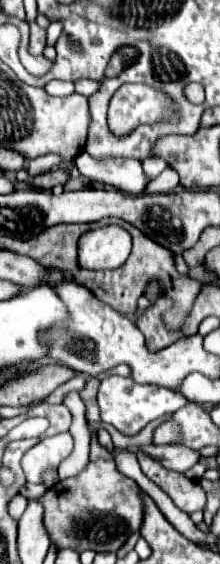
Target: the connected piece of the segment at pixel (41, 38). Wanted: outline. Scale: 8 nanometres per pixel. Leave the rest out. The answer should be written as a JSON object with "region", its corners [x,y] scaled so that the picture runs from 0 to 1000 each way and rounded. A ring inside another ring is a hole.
{"region":[[[132,39],[141,46],[141,74],[132,74],[132,92],[141,96],[195,96],[214,82],[214,53],[186,50],[168,39]]]}

